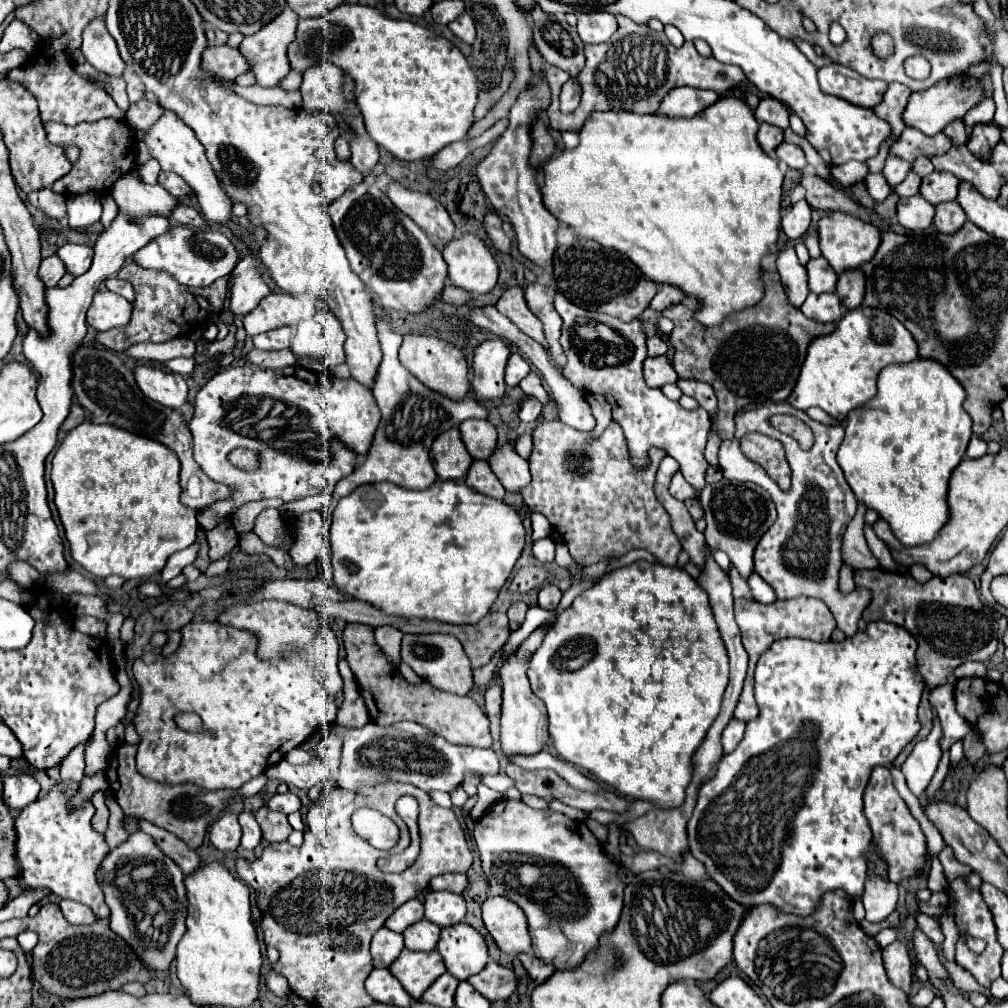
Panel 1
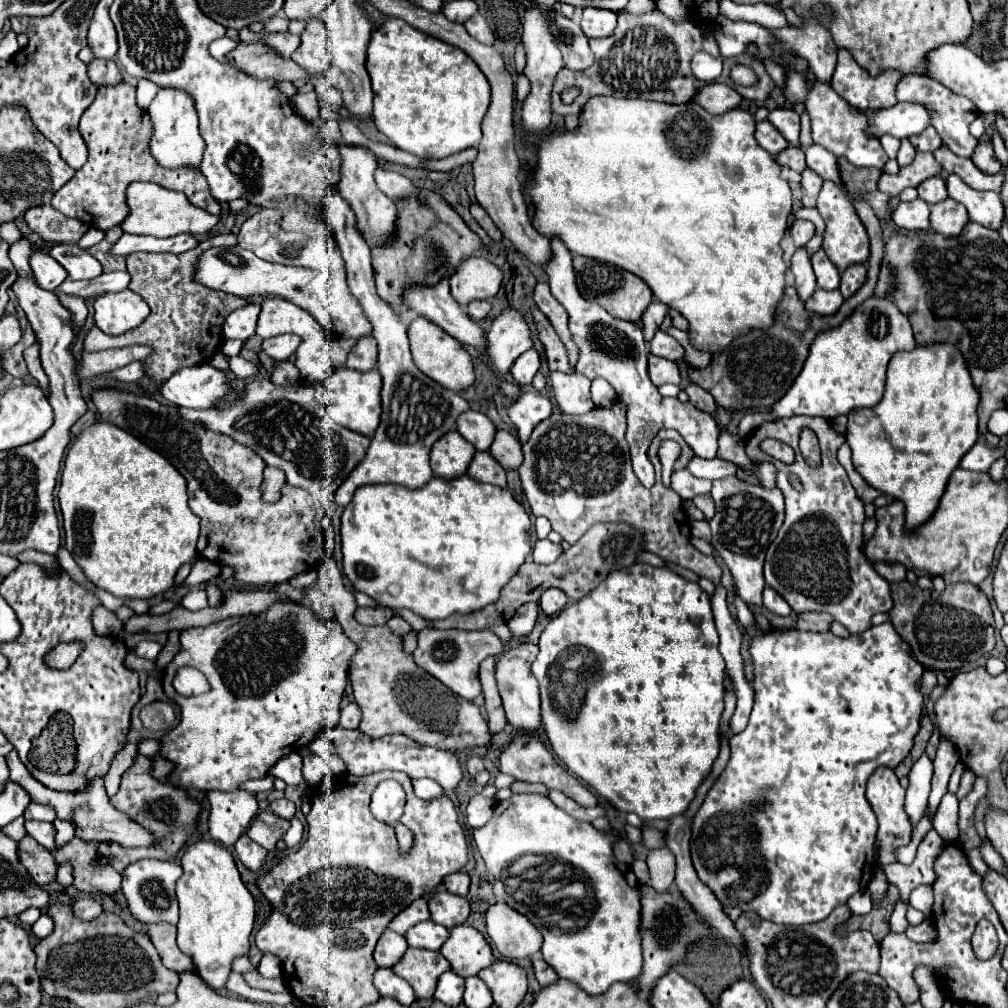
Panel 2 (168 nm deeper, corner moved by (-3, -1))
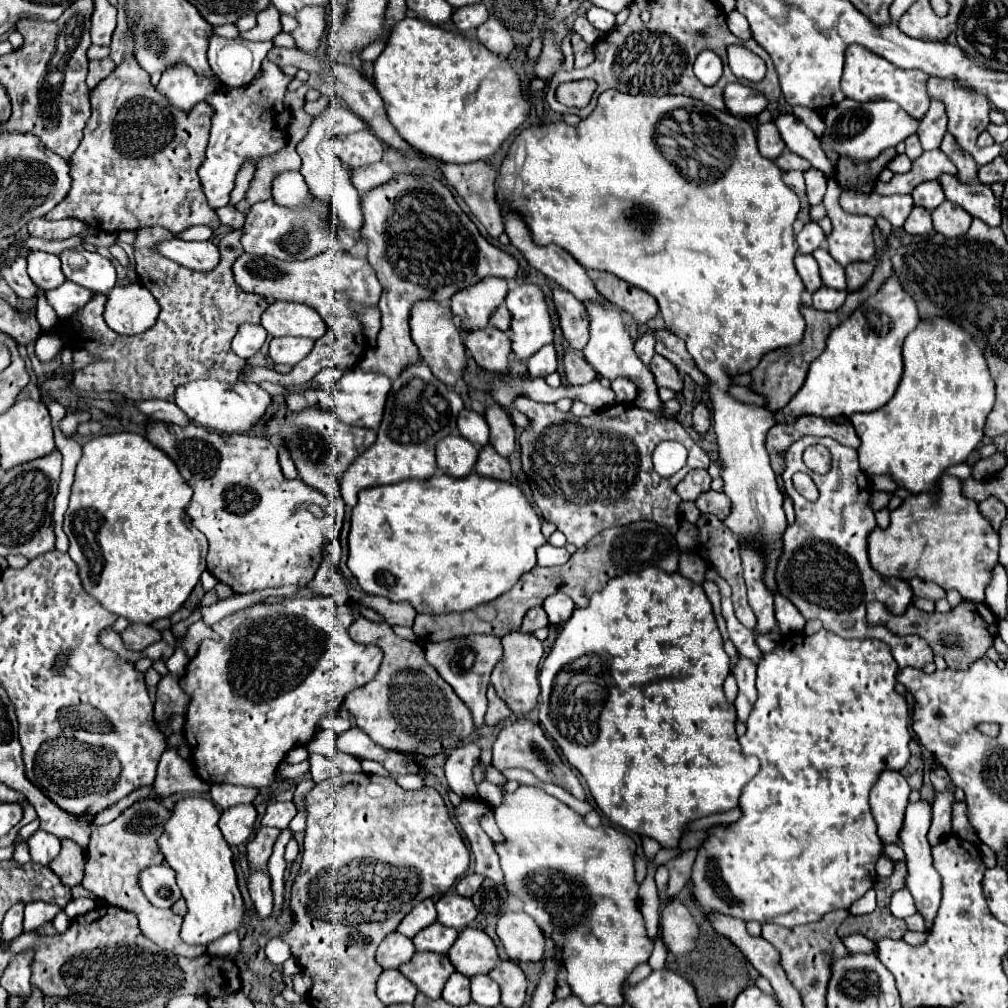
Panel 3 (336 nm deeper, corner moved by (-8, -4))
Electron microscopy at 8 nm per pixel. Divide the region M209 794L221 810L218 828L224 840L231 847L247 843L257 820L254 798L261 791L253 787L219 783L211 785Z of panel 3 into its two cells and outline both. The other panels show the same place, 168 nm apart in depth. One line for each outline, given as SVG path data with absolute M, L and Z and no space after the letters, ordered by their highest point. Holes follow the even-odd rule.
M219 783L211 785L209 794L217 807L223 810L240 804L254 803L256 794L261 794L261 791L253 787Z
M254 803L240 804L221 810L218 828L231 847L249 841L248 838L254 831L254 822L257 820L254 805Z

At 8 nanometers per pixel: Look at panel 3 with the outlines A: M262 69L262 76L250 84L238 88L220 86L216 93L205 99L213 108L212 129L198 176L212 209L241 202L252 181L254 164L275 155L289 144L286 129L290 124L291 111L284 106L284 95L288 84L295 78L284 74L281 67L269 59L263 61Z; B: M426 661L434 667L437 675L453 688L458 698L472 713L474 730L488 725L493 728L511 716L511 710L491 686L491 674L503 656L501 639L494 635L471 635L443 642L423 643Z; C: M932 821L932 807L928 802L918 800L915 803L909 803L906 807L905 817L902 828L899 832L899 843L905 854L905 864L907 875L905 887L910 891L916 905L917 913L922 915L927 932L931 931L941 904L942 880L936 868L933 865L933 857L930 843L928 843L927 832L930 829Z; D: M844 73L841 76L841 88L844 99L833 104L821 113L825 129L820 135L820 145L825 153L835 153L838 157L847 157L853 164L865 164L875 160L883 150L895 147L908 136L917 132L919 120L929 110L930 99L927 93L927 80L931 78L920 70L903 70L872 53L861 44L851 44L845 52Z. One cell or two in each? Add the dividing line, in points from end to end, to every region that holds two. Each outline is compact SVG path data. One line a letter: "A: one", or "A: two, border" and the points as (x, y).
A: two, border (253, 164), (247, 161), (236, 173), (229, 202)
B: two, border (490, 684), (486, 689), (485, 724)
C: one
D: two, border (845, 97), (858, 101), (872, 101), (880, 98), (889, 99), (918, 120)

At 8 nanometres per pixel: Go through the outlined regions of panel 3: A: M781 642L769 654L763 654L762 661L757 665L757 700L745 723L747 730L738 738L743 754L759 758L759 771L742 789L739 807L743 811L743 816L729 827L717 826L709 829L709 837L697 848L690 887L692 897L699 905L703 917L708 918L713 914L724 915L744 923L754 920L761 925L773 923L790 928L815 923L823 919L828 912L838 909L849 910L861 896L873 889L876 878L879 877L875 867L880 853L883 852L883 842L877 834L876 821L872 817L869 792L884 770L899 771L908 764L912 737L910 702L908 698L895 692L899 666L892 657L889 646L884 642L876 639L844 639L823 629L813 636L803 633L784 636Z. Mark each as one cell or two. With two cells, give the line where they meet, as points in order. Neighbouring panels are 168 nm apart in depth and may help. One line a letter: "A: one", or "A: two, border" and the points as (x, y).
A: one

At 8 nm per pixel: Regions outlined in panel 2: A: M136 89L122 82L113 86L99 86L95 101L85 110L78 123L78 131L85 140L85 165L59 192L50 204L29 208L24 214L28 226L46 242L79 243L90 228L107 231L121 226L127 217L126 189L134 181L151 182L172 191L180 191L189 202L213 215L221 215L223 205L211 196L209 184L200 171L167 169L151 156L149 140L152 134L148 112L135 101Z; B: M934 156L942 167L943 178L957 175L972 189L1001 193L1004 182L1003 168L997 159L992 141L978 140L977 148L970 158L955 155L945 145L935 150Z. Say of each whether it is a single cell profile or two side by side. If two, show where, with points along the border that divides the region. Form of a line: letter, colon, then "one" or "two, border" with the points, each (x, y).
A: two, border (50, 204), (67, 216), (78, 218), (89, 228)
B: two, border (970, 157), (970, 160), (985, 173), (1002, 173)

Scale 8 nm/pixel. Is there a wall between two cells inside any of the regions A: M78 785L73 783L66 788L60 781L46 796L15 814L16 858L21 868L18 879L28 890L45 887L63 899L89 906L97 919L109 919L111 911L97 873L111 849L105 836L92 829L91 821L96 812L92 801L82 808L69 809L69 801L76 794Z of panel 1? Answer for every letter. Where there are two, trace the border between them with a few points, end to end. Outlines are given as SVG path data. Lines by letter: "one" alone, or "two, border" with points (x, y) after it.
A: one

